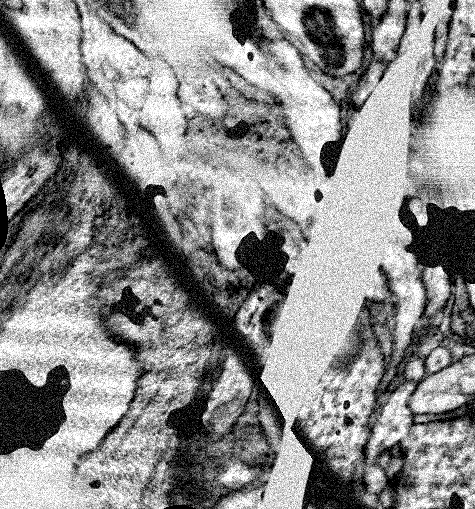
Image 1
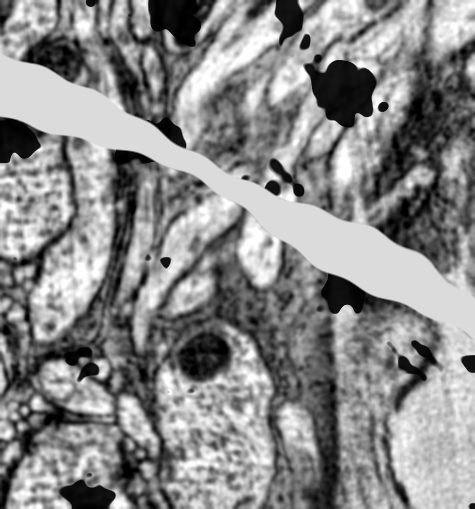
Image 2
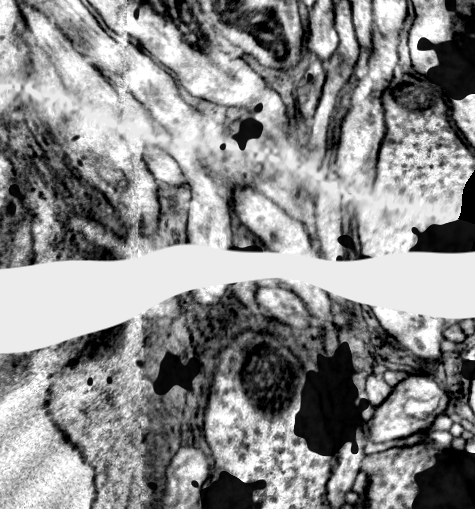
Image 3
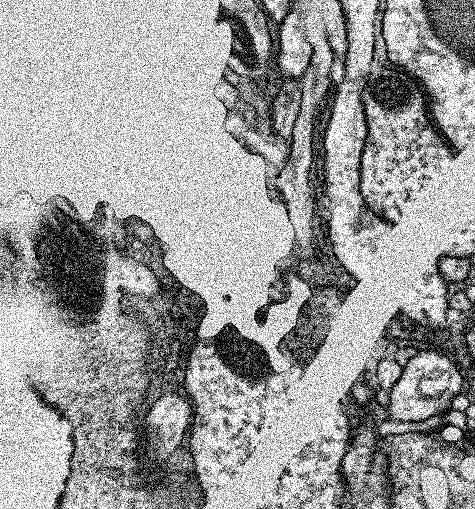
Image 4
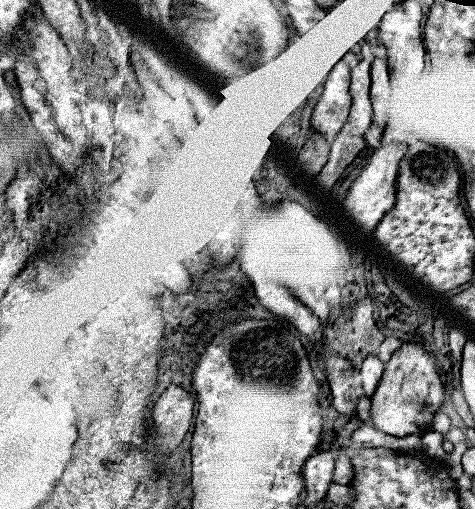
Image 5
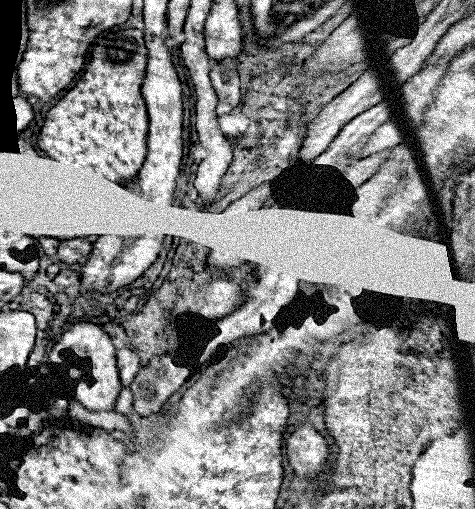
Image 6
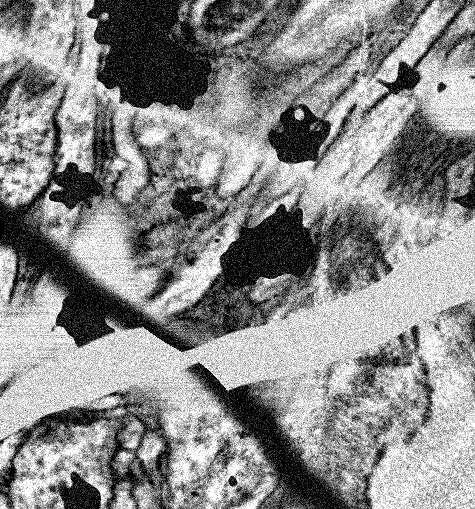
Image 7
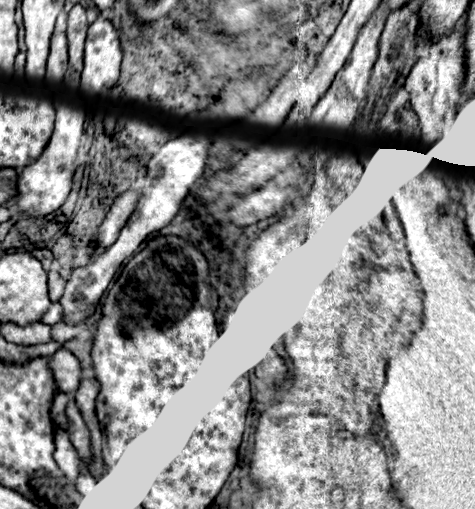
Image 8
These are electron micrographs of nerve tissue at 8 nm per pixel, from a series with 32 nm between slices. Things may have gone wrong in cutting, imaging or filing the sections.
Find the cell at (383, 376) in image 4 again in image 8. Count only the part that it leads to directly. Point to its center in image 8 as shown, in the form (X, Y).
(56, 286)

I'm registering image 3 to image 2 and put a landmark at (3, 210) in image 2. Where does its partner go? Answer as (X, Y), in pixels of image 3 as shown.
(446, 176)

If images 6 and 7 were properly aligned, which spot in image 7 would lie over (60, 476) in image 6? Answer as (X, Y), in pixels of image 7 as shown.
(58, 461)

